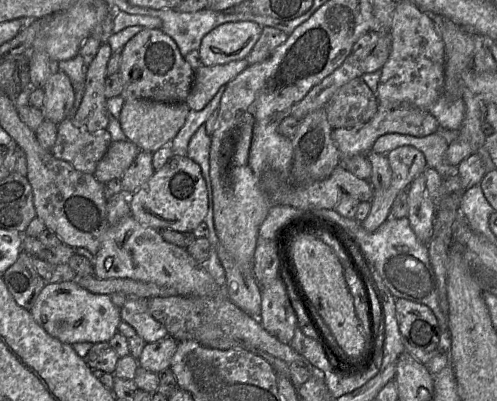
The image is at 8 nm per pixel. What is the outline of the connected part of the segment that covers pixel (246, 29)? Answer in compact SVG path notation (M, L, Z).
M252 21L221 24L201 40L199 56L203 66L222 65L245 59L258 41L262 26Z

